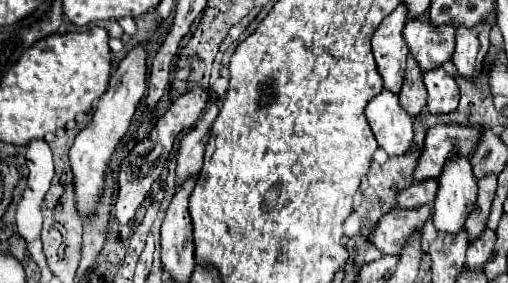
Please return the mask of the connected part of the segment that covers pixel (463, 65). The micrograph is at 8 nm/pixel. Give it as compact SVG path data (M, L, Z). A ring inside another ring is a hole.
M480 22L480 26L458 26L456 28L456 48L452 62L456 72L462 76L476 76L482 70L484 56L490 48L490 22Z

